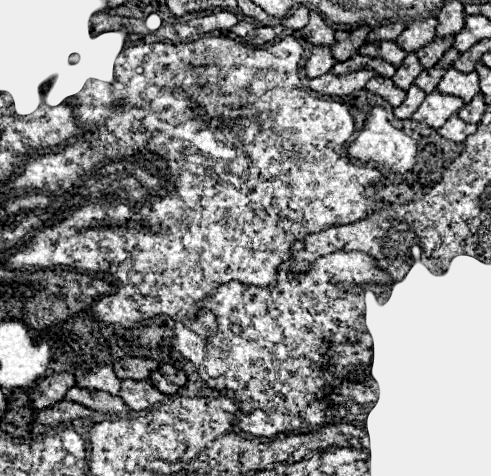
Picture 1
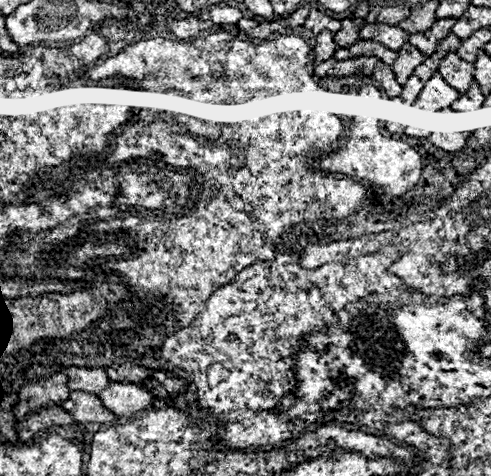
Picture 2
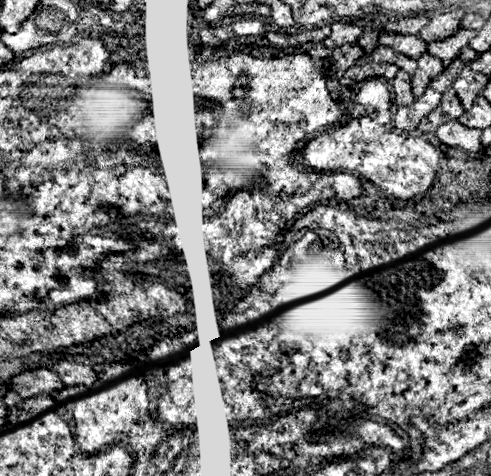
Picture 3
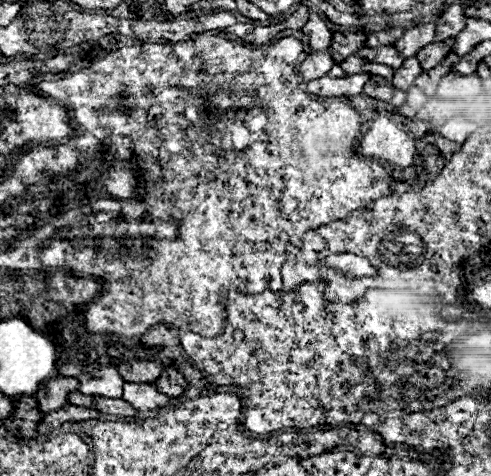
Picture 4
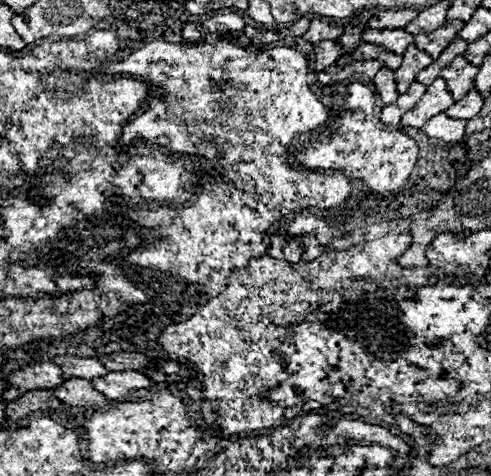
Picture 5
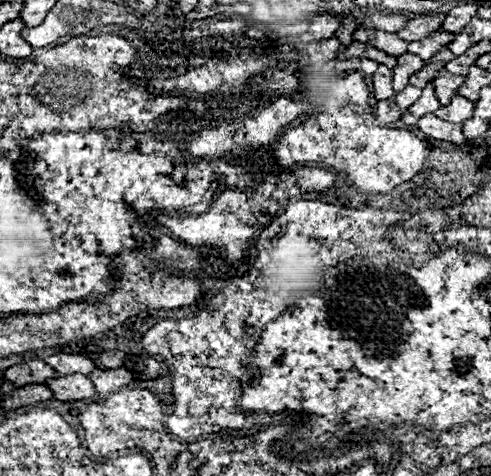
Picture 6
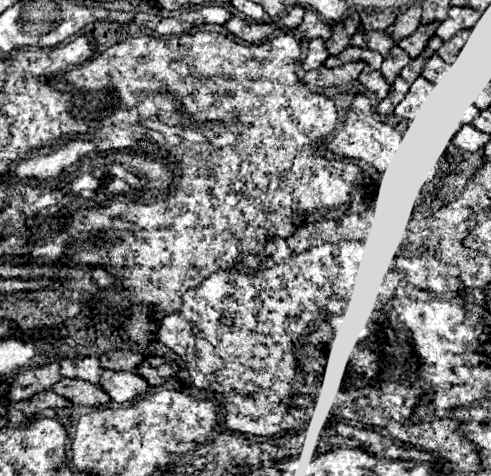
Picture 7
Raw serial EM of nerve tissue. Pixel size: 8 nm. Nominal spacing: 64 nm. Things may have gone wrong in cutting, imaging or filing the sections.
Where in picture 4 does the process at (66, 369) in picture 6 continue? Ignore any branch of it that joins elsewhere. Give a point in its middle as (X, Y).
(109, 383)

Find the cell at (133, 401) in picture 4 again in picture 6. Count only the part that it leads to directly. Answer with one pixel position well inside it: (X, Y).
(105, 382)

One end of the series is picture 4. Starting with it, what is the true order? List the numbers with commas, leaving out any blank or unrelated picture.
4, 1, 7, 2, 5, 3, 6

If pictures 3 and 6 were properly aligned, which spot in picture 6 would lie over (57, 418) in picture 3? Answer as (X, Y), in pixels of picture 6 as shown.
(67, 427)

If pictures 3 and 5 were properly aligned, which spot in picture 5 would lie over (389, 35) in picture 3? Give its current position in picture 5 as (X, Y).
(373, 29)

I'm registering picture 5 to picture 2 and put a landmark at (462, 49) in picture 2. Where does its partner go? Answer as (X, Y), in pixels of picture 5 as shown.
(469, 54)

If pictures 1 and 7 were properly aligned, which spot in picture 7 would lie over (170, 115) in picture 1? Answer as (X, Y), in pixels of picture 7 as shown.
(159, 109)

